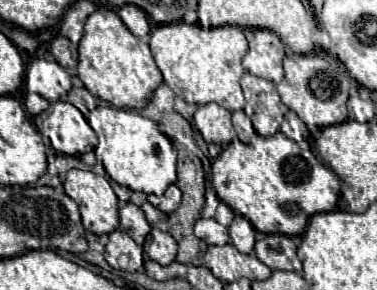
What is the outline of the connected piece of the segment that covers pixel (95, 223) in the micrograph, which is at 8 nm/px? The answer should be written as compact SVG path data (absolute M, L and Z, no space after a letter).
M69 170L63 186L67 196L77 202L87 232L109 234L115 230L115 224L119 224L119 202L105 176L89 170Z

